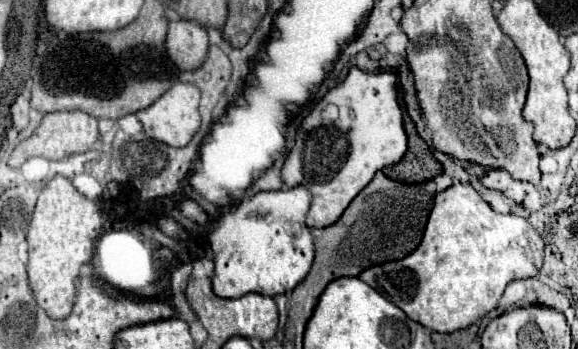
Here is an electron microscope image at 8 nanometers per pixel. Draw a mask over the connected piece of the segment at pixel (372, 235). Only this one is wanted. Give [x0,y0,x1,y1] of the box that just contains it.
[289,172,437,326]

